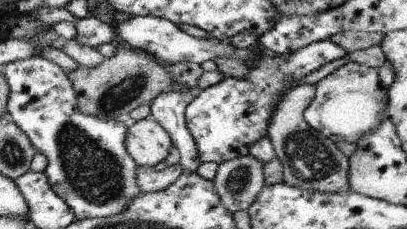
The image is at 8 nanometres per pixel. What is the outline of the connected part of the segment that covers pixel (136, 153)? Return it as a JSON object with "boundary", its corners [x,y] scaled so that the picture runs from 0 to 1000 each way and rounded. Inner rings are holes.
{"boundary":[[[361,511],[307,572],[307,664],[334,729],[376,729],[400,703],[420,642],[410,572],[386,528]]]}

